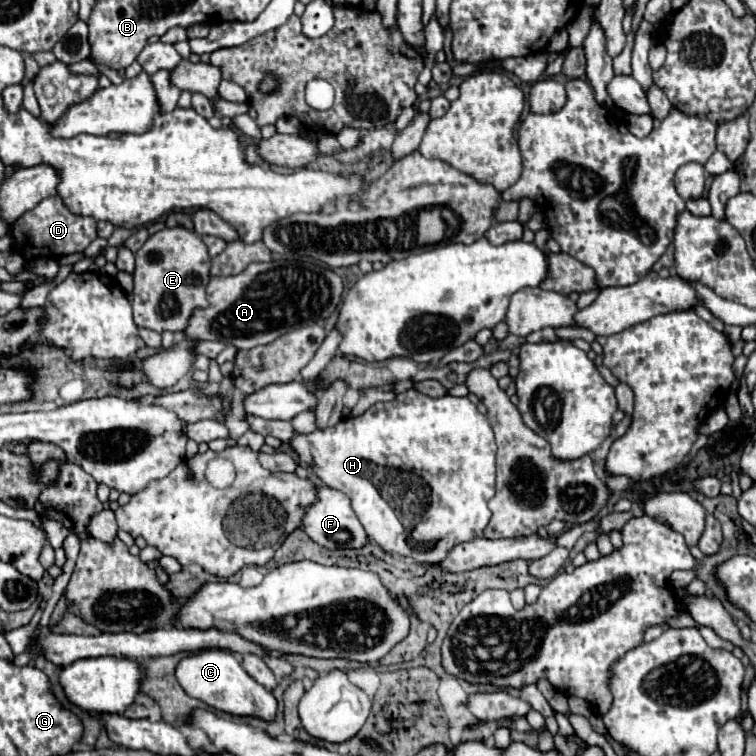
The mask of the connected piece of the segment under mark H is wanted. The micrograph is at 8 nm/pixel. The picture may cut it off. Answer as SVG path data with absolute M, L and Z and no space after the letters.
M414 388L398 394L394 400L390 402L378 402L374 406L370 406L362 416L358 418L342 418L336 426L326 428L326 430L316 430L308 436L304 434L296 434L290 440L292 448L298 452L300 462L306 462L308 468L312 468L312 472L330 488L336 488L340 492L344 492L346 496L352 498L352 508L358 514L362 526L366 528L366 534L372 542L376 542L384 552L396 552L400 556L410 556L416 562L424 564L424 566L436 566L440 564L450 548L462 544L462 542L470 542L482 536L486 524L490 522L490 508L488 508L488 500L494 496L494 476L496 476L496 444L494 444L494 432L492 426L488 422L488 418L484 414L478 412L478 408L468 400L468 398L456 398L450 394L444 394L440 398L430 398L424 396L420 392L416 392Z

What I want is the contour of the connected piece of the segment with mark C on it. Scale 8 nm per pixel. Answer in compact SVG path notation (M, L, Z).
M204 650L180 660L176 678L188 696L202 700L216 710L232 716L254 716L266 722L276 718L278 702L272 692L258 684L228 650Z

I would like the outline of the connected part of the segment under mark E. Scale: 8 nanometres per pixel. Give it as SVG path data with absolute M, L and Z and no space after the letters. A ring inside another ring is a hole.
M164 228L152 234L136 252L132 310L140 328L154 332L184 332L196 308L206 308L206 284L210 280L210 256L194 230Z

